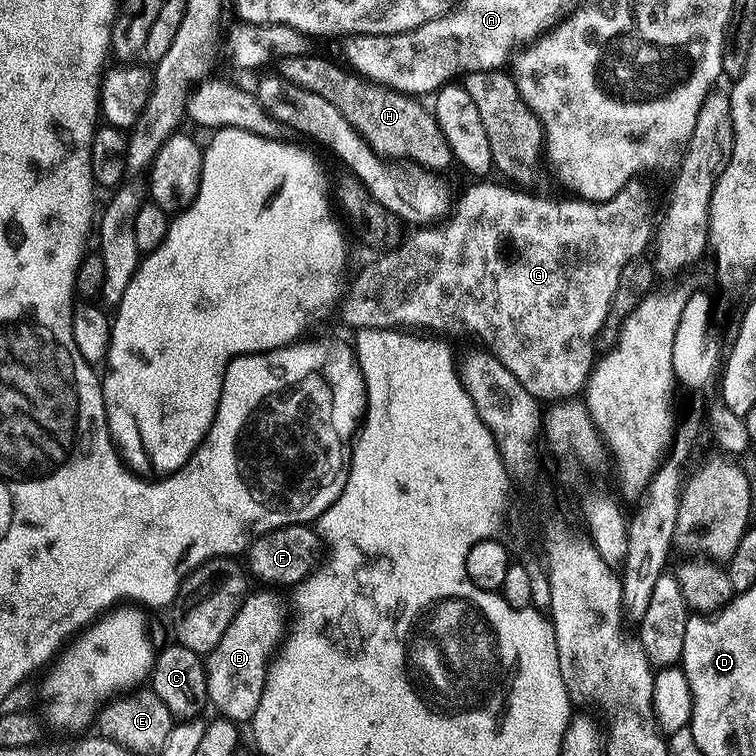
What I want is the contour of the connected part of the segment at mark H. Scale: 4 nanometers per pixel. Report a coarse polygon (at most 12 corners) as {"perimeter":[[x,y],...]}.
{"perimeter":[[324,56],[288,84],[330,102],[388,162],[453,167],[431,107]]}

